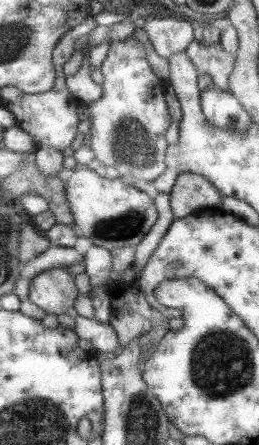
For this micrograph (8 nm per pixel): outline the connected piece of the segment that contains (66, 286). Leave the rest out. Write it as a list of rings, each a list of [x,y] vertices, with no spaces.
[[[65,266],[41,272],[30,291],[31,301],[55,316],[75,313],[79,295],[75,276]]]

